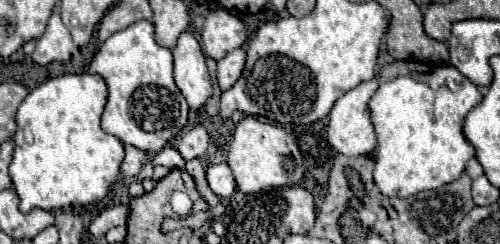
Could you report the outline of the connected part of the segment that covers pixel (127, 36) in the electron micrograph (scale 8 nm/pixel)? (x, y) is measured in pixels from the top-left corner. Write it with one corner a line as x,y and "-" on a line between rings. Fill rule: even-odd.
139,20
107,38
95,54
89,72
103,76
109,88
101,126
123,144
155,154
185,128
189,106
173,82
173,56
169,48
155,42
149,20

